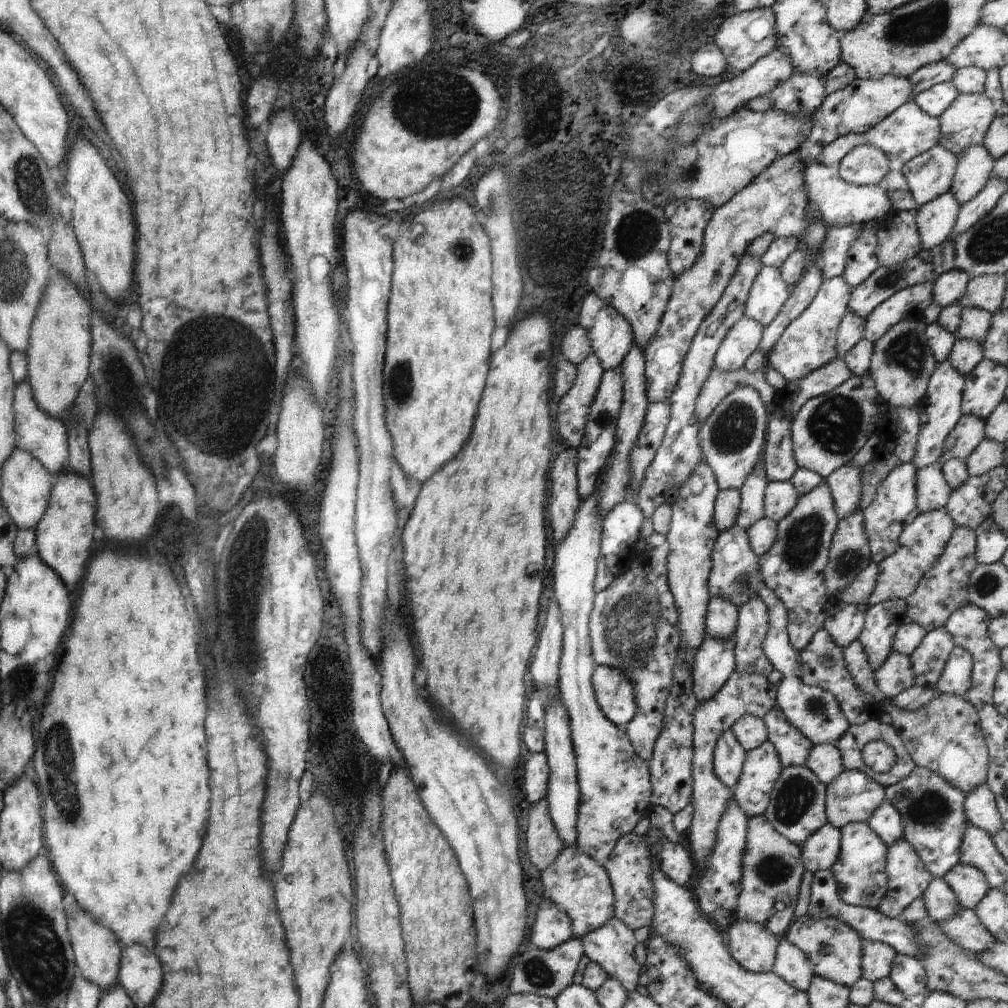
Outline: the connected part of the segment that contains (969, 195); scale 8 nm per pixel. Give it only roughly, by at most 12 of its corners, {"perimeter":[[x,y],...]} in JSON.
{"perimeter":[[982,145],[956,155],[950,194],[964,206],[991,178],[995,160]]}

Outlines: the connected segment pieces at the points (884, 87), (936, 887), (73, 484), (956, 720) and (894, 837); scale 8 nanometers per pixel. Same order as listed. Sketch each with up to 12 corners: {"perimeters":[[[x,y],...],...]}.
{"perimeters":[[[857,78],[824,97],[798,148],[809,165],[914,100],[909,78]],[[943,877],[922,895],[928,918],[944,922],[964,910]],[[70,468],[53,475],[38,556],[68,588],[84,576],[97,498]],[[938,693],[892,718],[916,767],[968,796],[987,784],[978,711]],[[886,799],[867,823],[886,846],[904,839],[898,810]]]}

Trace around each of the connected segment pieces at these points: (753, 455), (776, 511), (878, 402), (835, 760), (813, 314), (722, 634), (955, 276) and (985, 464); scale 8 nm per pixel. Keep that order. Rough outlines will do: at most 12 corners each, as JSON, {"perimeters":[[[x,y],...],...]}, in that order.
{"perimeters":[[[753,386],[701,423],[719,490],[740,490],[760,462],[769,415]],[[790,481],[769,482],[765,517],[780,522],[799,494]],[[869,373],[798,409],[800,469],[826,478],[888,422]],[[813,744],[805,766],[825,785],[844,772],[833,744]],[[823,280],[767,354],[787,382],[832,362],[853,286]],[[711,596],[706,612],[708,638],[734,640],[738,609]],[[959,270],[941,274],[932,286],[938,308],[959,304],[970,279]],[[985,438],[965,463],[970,477],[1006,463],[1005,444]]]}

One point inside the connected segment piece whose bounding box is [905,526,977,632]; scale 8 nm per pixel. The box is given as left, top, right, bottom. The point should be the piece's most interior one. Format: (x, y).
(942, 590)

